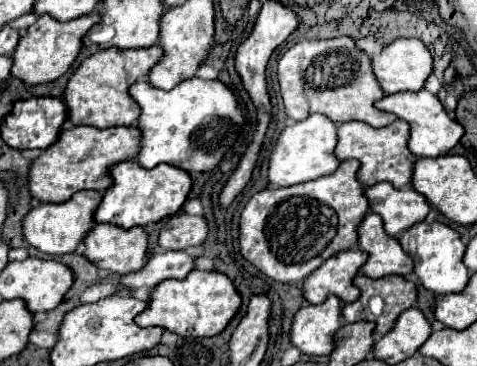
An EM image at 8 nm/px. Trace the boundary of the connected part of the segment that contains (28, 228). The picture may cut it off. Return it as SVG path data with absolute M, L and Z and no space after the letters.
M78 191L64 203L40 203L32 207L22 219L22 237L28 245L36 247L42 253L64 255L72 253L80 239L94 225L94 209L100 205L102 193L98 191Z

